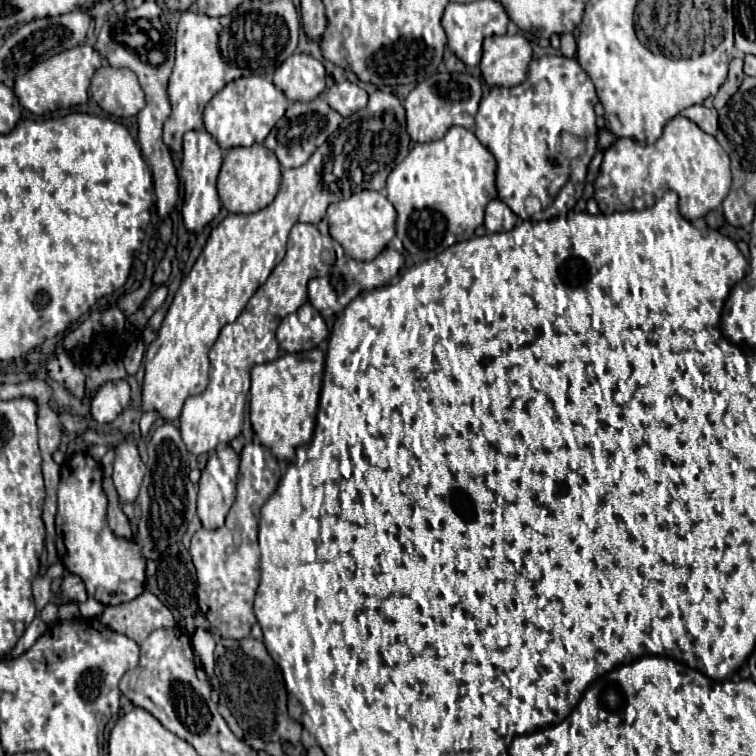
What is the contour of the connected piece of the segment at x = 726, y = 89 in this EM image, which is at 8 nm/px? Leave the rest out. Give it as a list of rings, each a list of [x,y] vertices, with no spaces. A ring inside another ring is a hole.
[[[733,58],[729,64],[729,76],[725,80],[725,84],[721,86],[721,90],[715,94],[713,98],[713,106],[719,110],[727,104],[727,100],[737,92],[737,88],[741,86],[745,74],[743,74],[743,58]]]

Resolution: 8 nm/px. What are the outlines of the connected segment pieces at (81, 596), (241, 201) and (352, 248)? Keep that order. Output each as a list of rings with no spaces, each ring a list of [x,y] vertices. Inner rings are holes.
[[[69,574],[69,576],[63,578],[63,582],[61,582],[61,600],[63,600],[63,602],[69,602],[71,598],[77,600],[77,602],[87,600],[85,584],[81,582],[81,578],[79,578],[77,574]]]
[[[253,144],[249,148],[231,148],[227,152],[227,156],[223,158],[217,190],[221,204],[229,212],[251,214],[273,202],[279,184],[281,184],[281,166],[277,162],[277,156],[263,144]]]
[[[361,190],[351,198],[331,204],[327,208],[331,238],[343,246],[347,256],[363,262],[379,256],[383,248],[389,244],[389,240],[395,236],[395,218],[397,218],[397,212],[393,204],[385,198],[385,194],[373,192],[373,190]]]

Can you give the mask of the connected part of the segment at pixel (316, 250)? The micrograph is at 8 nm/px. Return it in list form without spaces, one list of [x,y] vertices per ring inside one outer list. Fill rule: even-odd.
[[[295,224],[295,226],[291,228],[291,232],[289,232],[289,238],[287,238],[287,252],[285,252],[285,258],[283,258],[283,260],[281,260],[281,262],[273,268],[273,272],[269,274],[269,278],[265,280],[265,284],[263,284],[263,286],[259,286],[259,290],[253,294],[253,298],[249,300],[249,304],[245,306],[245,310],[239,314],[239,318],[237,318],[235,322],[227,324],[227,326],[224,326],[223,330],[221,330],[221,334],[219,334],[217,342],[213,344],[211,352],[209,352],[209,360],[211,360],[211,370],[209,370],[209,386],[207,386],[207,390],[205,390],[203,394],[199,394],[199,396],[189,396],[189,398],[185,400],[185,406],[183,406],[183,412],[181,412],[181,418],[179,418],[179,422],[181,422],[181,436],[183,436],[183,442],[185,442],[185,446],[187,446],[187,450],[189,450],[191,454],[205,454],[205,452],[211,452],[211,450],[215,450],[215,446],[217,446],[217,444],[227,444],[227,442],[231,442],[233,438],[237,438],[237,436],[241,434],[243,414],[245,414],[245,402],[247,402],[247,396],[249,396],[249,372],[251,372],[251,368],[253,368],[255,364],[261,364],[261,362],[265,364],[265,358],[267,358],[267,362],[273,362],[273,360],[279,356],[279,344],[277,344],[277,338],[275,338],[275,330],[277,330],[279,322],[281,322],[287,314],[291,314],[293,310],[297,310],[299,306],[303,306],[303,304],[305,304],[305,300],[307,300],[307,282],[309,282],[311,278],[325,276],[329,273],[330,267],[334,263],[336,256],[334,241],[333,248],[328,244],[330,243],[326,243],[326,238],[322,236],[315,225]]]

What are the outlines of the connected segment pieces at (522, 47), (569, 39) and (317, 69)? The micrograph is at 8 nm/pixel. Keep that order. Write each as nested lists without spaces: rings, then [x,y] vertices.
[[[521,34],[491,36],[483,42],[479,68],[489,86],[517,86],[525,80],[529,60],[531,46]]]
[[[563,34],[561,36],[561,54],[571,58],[571,56],[575,56],[575,52],[577,52],[577,44],[575,44],[573,34]]]
[[[309,54],[289,56],[273,74],[273,84],[289,100],[311,102],[325,90],[325,66]]]

